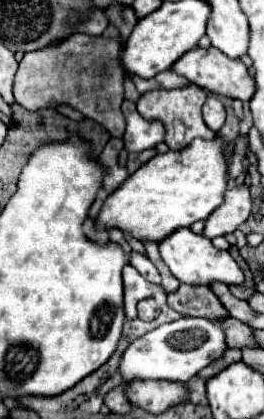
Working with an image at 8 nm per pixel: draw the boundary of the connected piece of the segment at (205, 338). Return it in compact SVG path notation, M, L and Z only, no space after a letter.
M181 318L169 324L161 324L159 328L133 340L121 356L119 374L125 384L135 380L187 382L193 374L197 374L209 362L219 358L225 348L227 348L225 334L215 322L205 318Z

